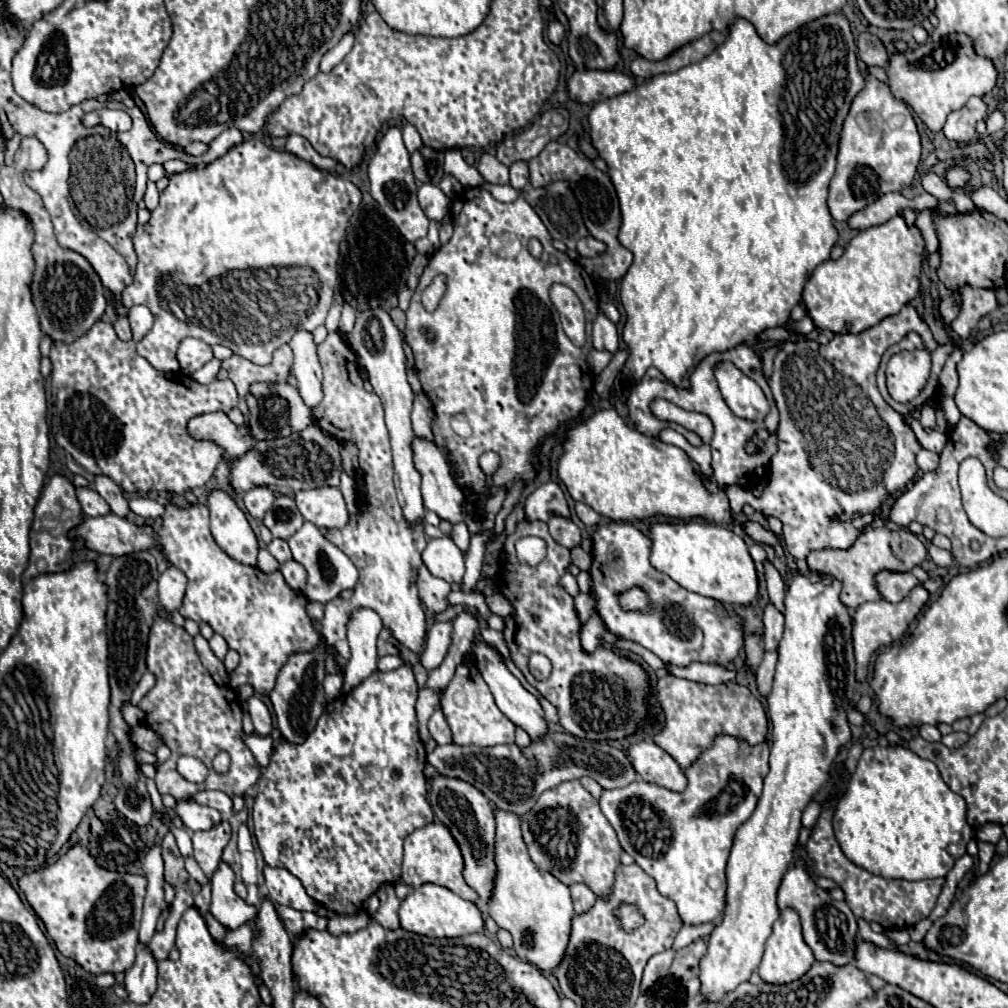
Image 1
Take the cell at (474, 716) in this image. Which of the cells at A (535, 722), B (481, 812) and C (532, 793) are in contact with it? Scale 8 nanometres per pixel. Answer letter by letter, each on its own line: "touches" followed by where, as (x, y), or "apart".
A: touches (492, 694)
B: apart
C: touches (482, 746)

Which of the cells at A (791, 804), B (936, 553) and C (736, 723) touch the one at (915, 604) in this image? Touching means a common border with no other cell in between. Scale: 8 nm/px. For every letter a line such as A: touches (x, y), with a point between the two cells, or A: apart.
A: touches (852, 647)
B: apart
C: apart

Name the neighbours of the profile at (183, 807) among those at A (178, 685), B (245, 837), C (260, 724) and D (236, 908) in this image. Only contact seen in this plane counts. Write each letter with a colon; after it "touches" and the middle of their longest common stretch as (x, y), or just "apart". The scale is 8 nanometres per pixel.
A: touches (184, 795)
B: apart
C: apart
D: apart

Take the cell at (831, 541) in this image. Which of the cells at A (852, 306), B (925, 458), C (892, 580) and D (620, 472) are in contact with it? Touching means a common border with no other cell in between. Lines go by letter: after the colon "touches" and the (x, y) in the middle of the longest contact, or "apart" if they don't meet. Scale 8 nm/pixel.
A: touches (871, 326)
B: touches (916, 462)
C: apart
D: touches (728, 501)

